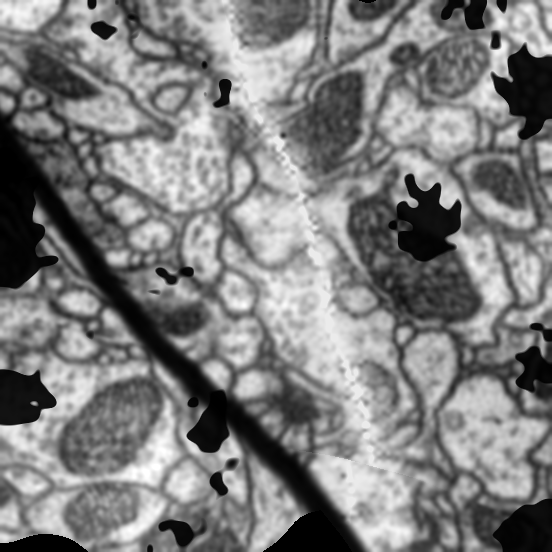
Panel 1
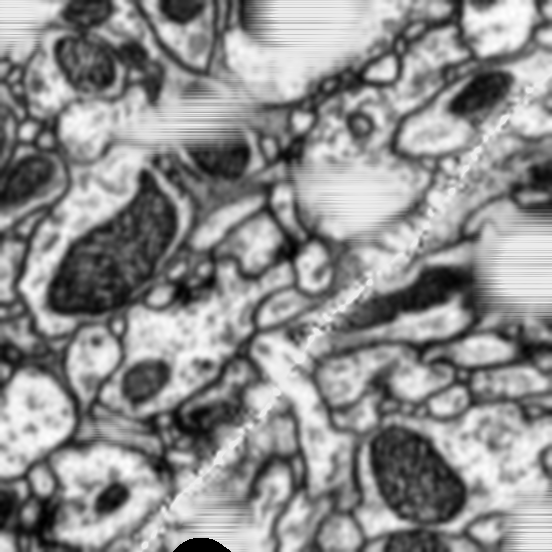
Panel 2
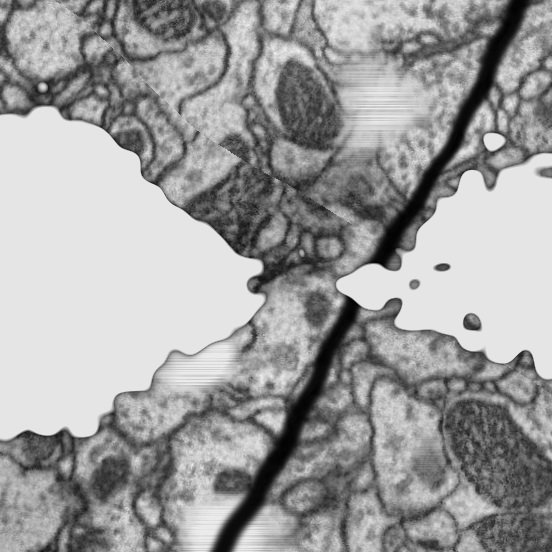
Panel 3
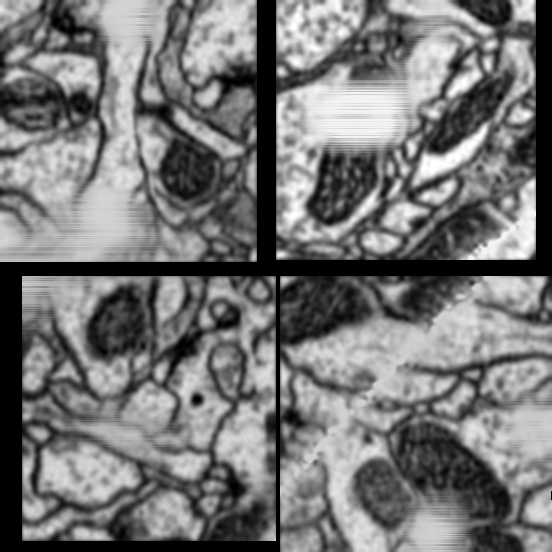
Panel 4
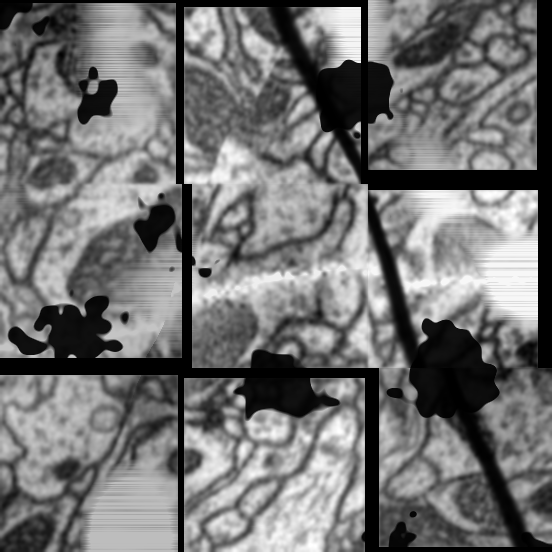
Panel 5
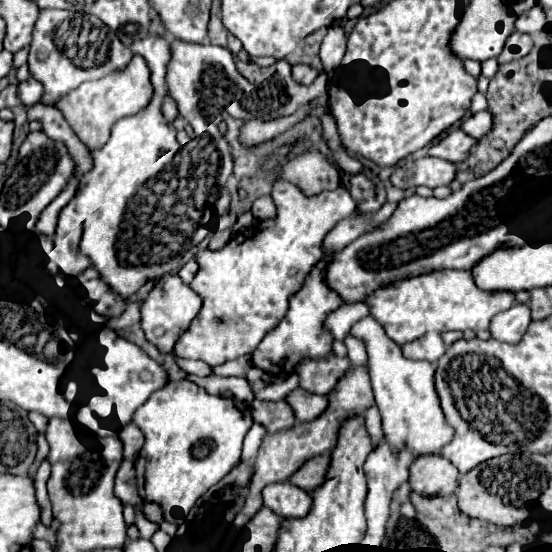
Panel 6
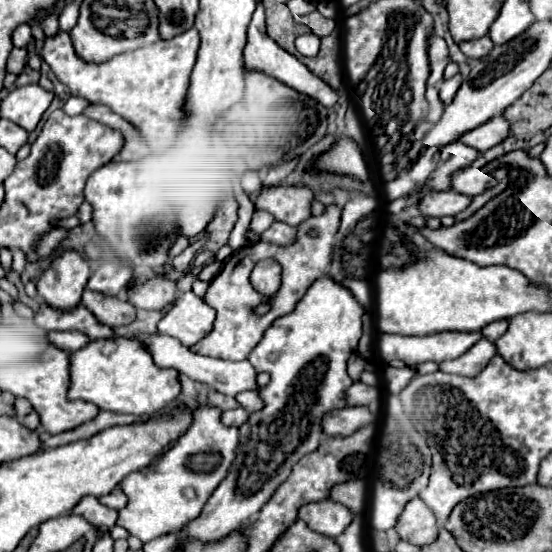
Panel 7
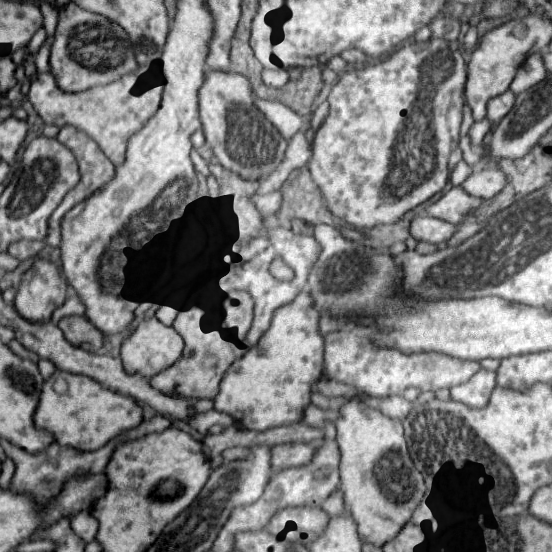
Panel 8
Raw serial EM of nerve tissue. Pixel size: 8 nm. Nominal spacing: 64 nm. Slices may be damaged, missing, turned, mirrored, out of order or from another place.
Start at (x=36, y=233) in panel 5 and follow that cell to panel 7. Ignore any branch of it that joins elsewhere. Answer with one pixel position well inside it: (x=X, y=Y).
(x=61, y=287)

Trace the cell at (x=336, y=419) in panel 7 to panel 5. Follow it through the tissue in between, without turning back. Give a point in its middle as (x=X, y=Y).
(x=266, y=424)

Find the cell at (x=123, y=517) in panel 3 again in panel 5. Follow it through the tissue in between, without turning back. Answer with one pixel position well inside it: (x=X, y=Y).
(x=26, y=547)

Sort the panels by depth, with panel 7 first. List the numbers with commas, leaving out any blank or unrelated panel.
7, 4, 8, 3, 6, 2, 1, 5

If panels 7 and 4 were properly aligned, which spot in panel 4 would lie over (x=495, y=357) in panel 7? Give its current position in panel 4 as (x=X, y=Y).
(x=477, y=399)

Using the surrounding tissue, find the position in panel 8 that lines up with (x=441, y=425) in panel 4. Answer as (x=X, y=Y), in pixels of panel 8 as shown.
(x=458, y=415)

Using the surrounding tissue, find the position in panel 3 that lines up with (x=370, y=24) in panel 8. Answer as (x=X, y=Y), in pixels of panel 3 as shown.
(x=446, y=12)

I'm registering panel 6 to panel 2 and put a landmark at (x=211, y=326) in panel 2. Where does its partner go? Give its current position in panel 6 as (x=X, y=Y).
(x=276, y=261)

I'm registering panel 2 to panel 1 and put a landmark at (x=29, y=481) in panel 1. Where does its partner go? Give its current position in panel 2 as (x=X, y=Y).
(x=479, y=527)

